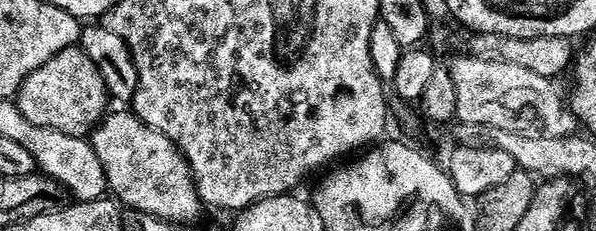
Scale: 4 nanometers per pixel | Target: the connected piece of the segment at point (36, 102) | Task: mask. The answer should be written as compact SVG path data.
M81 46L64 49L59 55L52 57L52 61L36 69L36 73L29 75L18 90L16 102L20 113L24 113L24 117L28 117L32 125L56 129L77 139L87 138L108 111L104 77L100 77L100 69L96 69L96 65L88 61Z

